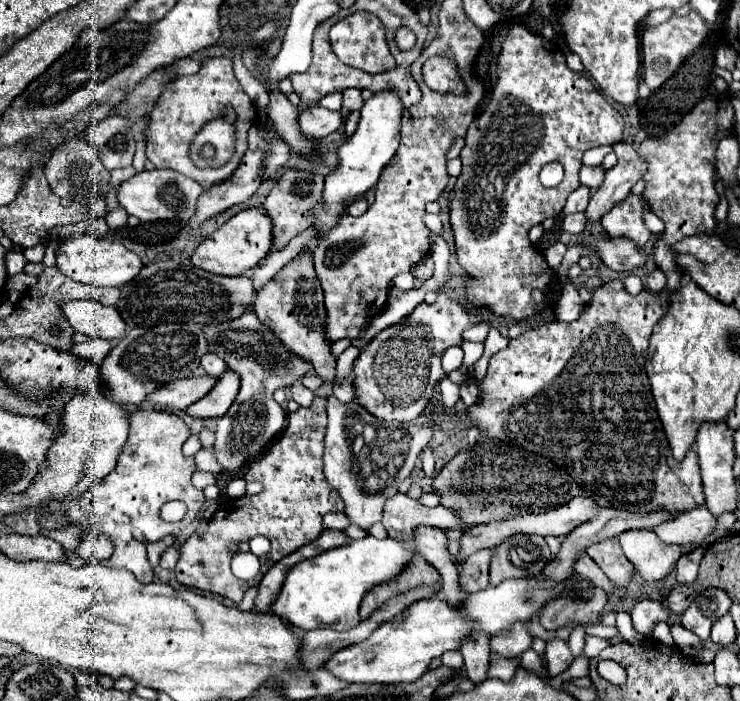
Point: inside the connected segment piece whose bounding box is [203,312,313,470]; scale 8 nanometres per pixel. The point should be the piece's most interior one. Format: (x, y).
(264, 364)

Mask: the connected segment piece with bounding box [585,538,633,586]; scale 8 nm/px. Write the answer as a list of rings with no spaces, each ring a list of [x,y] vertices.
[[[609,538],[603,542],[595,542],[585,548],[585,554],[591,556],[597,566],[607,574],[607,578],[617,586],[627,586],[633,576],[633,566],[623,556],[621,544],[617,538]]]

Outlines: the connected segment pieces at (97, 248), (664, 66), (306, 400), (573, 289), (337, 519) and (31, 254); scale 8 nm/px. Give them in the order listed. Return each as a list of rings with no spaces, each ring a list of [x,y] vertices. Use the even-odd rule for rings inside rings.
[[[77,236],[77,238],[67,238],[61,242],[57,254],[57,268],[61,274],[75,282],[83,284],[97,284],[97,286],[121,286],[133,280],[137,272],[143,268],[139,256],[131,250],[127,250],[123,244],[109,242],[103,238],[95,236]]]
[[[689,12],[687,16],[671,16],[661,26],[645,30],[645,34],[641,38],[641,46],[643,46],[643,80],[647,82],[651,92],[655,92],[681,66],[681,62],[701,46],[707,32],[709,32],[707,24],[695,12]]]
[[[297,380],[289,390],[291,390],[291,398],[293,398],[299,406],[309,406],[309,404],[313,402],[313,398],[315,398],[315,394],[313,394],[309,388],[305,388],[301,380]]]
[[[571,280],[563,282],[561,288],[563,288],[561,290],[561,300],[559,300],[557,308],[555,308],[555,316],[557,316],[557,320],[573,322],[573,320],[577,320],[581,316],[581,312],[585,308],[585,302],[579,298],[579,290]]]
[[[335,512],[335,514],[327,514],[323,518],[323,524],[325,528],[339,528],[339,530],[345,530],[349,526],[349,520],[343,512]]]
[[[37,244],[33,248],[25,248],[23,250],[23,256],[29,260],[29,262],[41,262],[43,260],[43,254],[45,254],[45,244]]]

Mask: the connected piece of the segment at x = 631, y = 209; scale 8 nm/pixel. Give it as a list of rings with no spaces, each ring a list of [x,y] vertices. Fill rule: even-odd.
[[[629,194],[623,202],[615,204],[603,218],[601,224],[607,230],[607,234],[613,236],[625,236],[637,242],[639,246],[645,246],[651,232],[647,230],[643,222],[643,210],[647,208],[647,200],[643,194]]]

